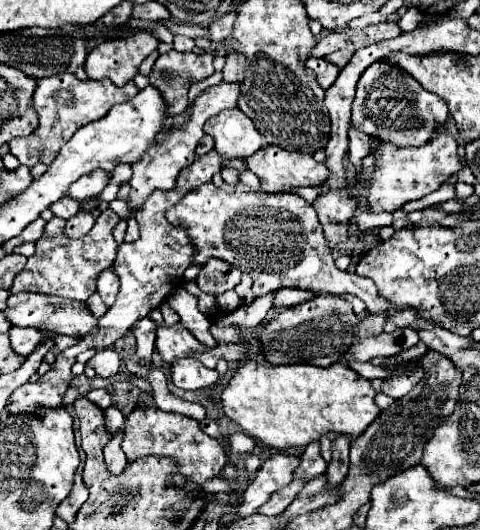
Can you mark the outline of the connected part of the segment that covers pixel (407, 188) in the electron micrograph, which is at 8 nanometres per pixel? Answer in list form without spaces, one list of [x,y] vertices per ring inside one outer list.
[[[436,128],[432,140],[420,148],[396,148],[396,144],[380,144],[380,140],[376,140],[372,156],[376,162],[374,172],[366,182],[366,200],[374,212],[394,212],[402,204],[438,190],[440,184],[462,168],[458,160],[456,136],[442,128]]]

